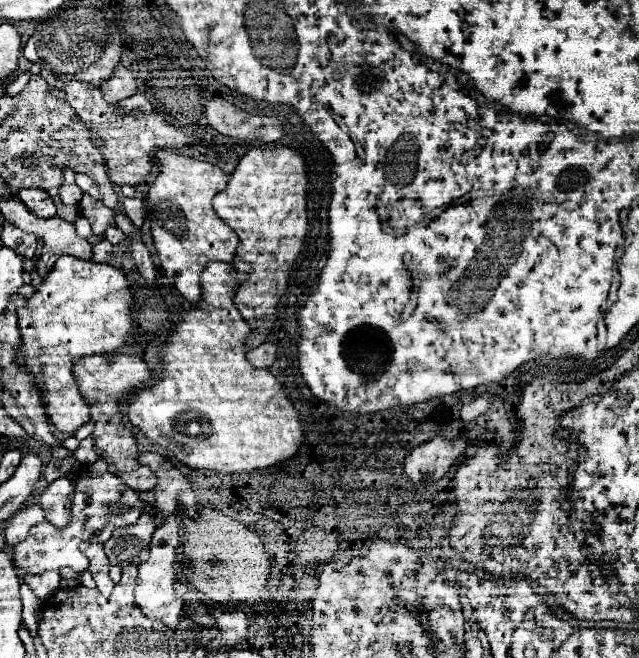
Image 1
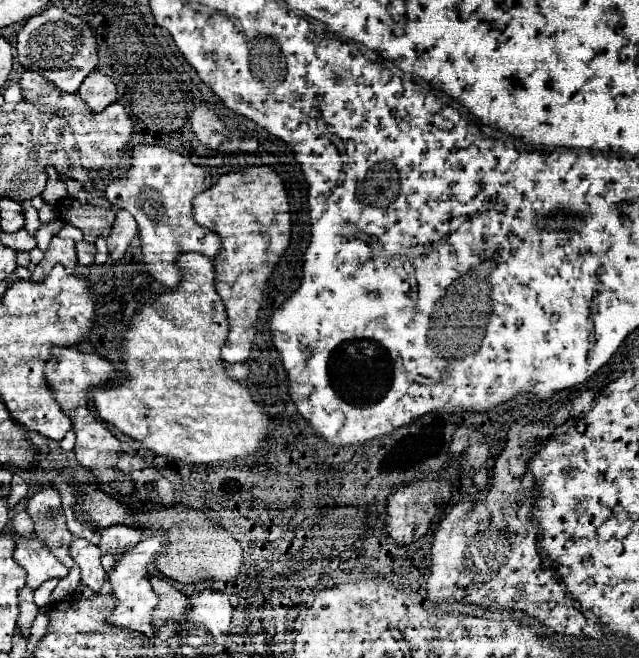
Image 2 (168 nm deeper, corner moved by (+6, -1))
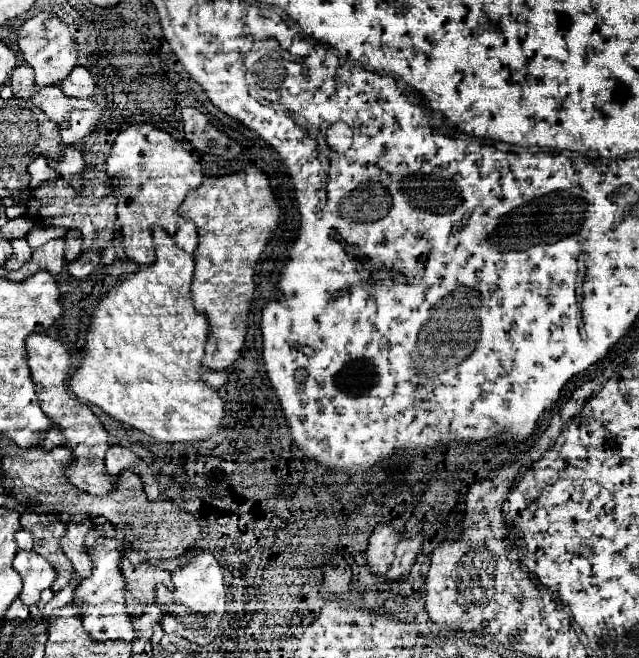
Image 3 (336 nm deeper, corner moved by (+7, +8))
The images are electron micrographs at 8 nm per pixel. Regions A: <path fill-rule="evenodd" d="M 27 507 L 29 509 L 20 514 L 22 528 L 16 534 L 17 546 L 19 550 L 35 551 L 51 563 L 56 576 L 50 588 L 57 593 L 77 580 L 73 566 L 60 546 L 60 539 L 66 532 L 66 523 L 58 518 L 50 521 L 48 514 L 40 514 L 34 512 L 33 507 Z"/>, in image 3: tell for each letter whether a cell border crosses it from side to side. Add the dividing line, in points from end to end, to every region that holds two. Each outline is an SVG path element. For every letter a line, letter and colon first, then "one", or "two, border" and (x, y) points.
A: two, border (22, 529), (25, 529), (30, 534), (34, 550)

